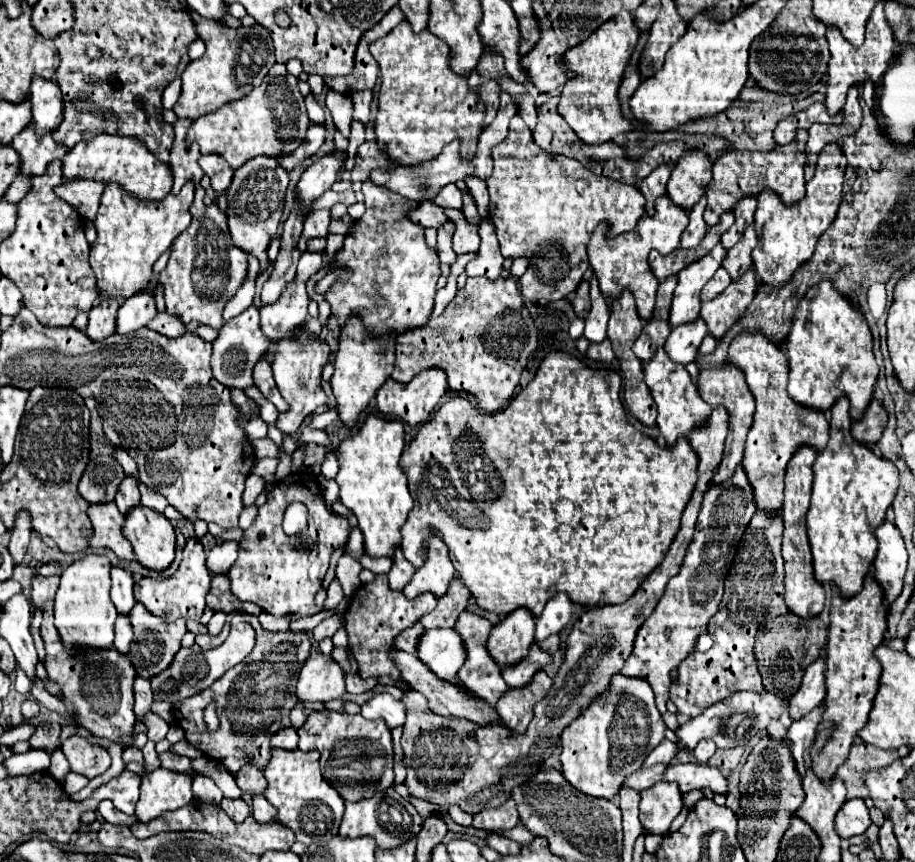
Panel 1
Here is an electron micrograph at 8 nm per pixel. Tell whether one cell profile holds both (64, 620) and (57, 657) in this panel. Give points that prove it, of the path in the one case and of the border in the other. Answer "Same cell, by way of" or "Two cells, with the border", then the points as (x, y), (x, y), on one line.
Two cells, with the border (55, 595), (53, 622), (58, 635), (60, 635), (62, 645), (67, 646), (68, 653), (71, 654), (78, 654), (87, 650)

